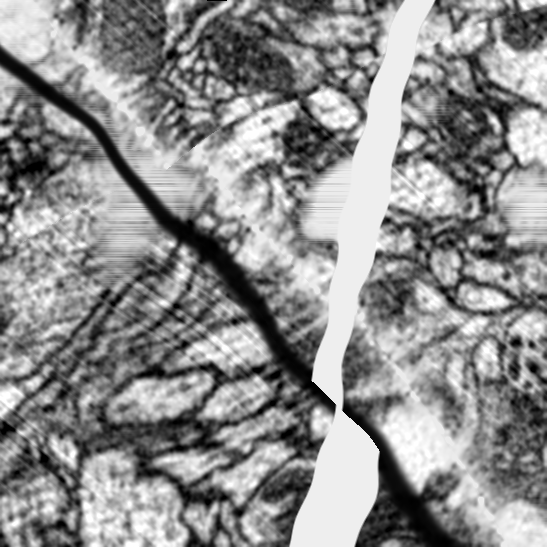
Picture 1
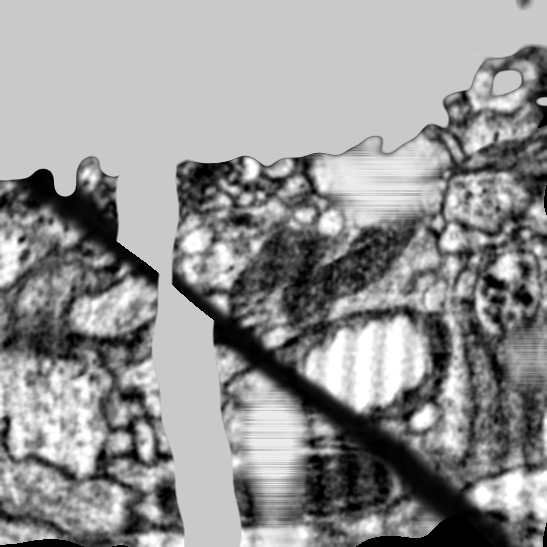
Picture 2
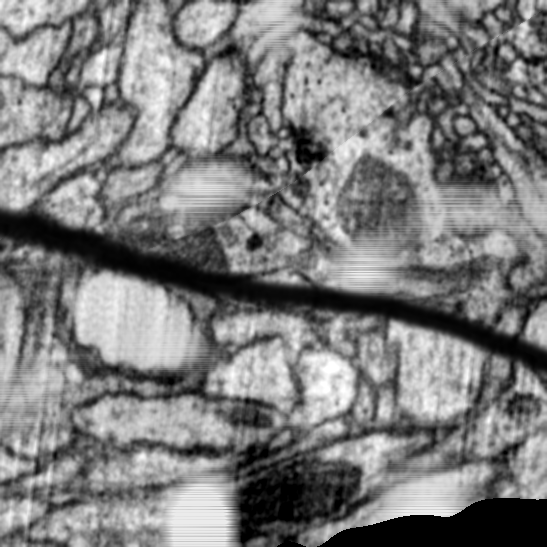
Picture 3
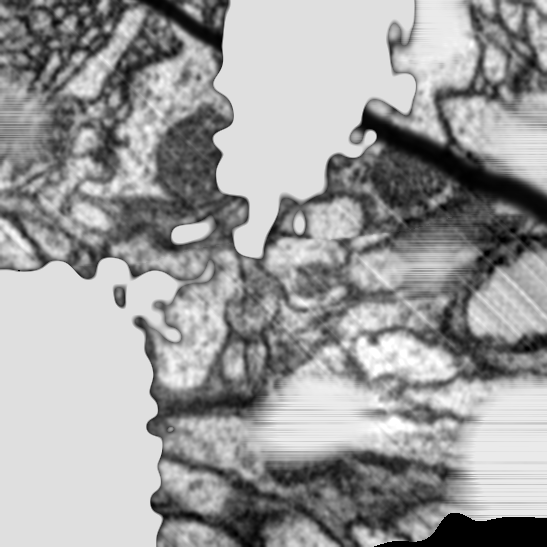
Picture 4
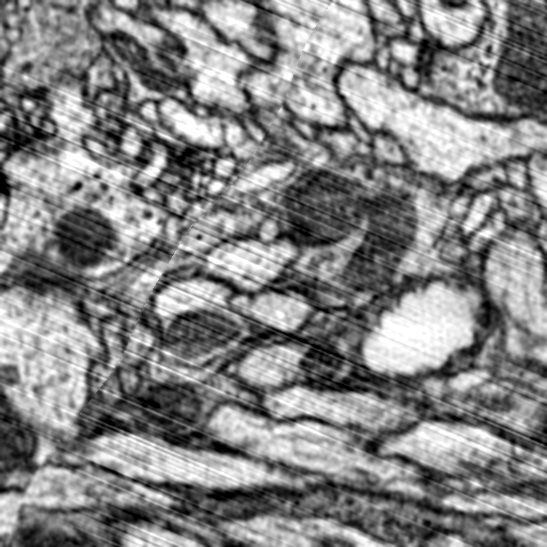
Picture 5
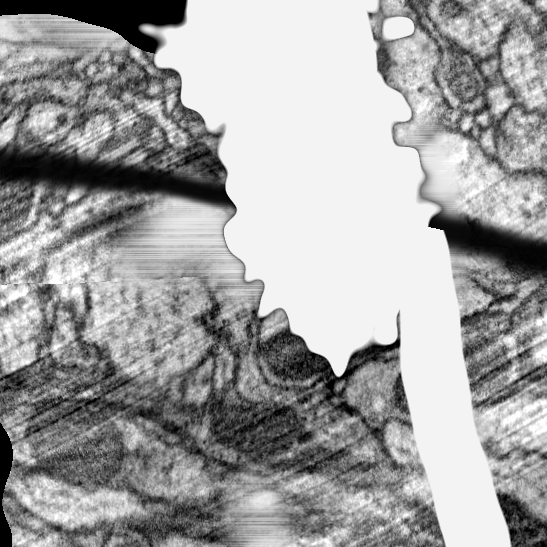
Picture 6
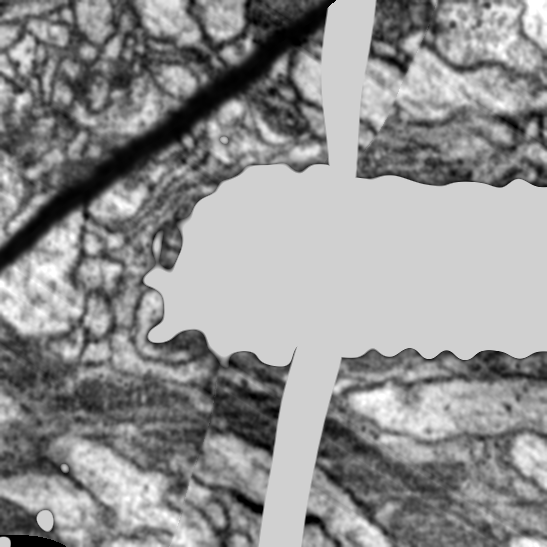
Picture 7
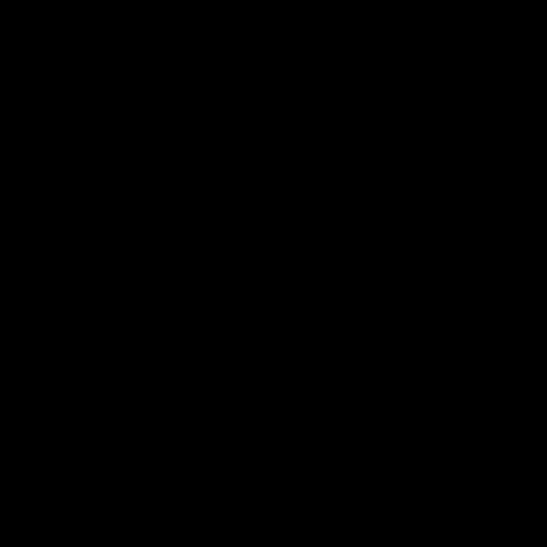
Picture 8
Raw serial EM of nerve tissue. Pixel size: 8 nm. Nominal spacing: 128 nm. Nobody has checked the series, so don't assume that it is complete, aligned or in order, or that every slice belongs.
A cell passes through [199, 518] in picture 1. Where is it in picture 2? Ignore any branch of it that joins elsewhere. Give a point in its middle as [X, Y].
[122, 411]

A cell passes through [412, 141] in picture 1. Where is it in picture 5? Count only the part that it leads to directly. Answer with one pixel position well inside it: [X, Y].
[407, 54]

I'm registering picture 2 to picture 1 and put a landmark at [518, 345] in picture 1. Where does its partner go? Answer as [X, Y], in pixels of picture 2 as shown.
[489, 295]

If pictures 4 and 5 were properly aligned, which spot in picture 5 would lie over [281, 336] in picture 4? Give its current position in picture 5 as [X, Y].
[160, 391]

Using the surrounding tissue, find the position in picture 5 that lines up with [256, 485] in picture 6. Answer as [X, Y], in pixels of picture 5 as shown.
[177, 451]

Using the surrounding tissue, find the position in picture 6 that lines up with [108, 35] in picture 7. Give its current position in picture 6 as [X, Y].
[154, 80]

